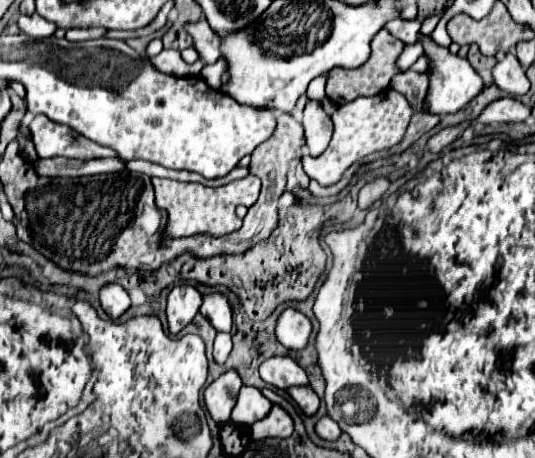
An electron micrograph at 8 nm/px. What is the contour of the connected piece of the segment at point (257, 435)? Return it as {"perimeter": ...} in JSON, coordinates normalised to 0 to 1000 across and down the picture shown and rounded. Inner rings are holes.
{"perimeter":[[[508,882],[508,895],[490,917],[479,917],[467,930],[475,961],[490,961],[490,956],[505,956],[505,952],[538,956],[546,948],[546,939],[550,939],[546,913],[520,882]]]}

